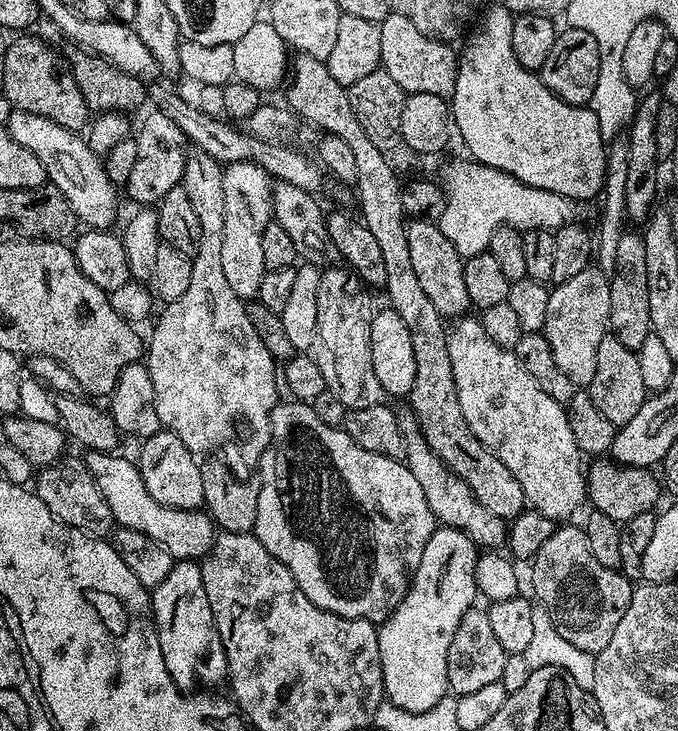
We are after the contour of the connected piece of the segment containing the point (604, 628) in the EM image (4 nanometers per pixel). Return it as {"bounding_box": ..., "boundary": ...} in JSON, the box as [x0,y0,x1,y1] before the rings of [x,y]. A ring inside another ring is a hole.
{"bounding_box":[531,522,634,654],"boundary":[[[568,522],[563,526],[553,527],[550,538],[542,542],[542,546],[531,557],[532,564],[532,592],[546,614],[550,614],[550,622],[554,622],[554,630],[566,638],[566,642],[578,646],[578,650],[586,650],[593,654],[601,652],[614,638],[614,630],[618,630],[618,622],[622,622],[622,614],[626,614],[626,606],[630,606],[630,598],[634,587],[633,581],[623,572],[602,566],[598,558],[590,550],[590,542],[586,542],[586,534],[583,527]]]}

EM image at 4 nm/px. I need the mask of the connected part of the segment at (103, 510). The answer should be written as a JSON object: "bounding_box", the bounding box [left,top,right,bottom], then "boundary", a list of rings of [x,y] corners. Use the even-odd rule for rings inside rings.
{"bounding_box":[34,455,114,538],"boundary":[[[65,455],[54,464],[39,469],[34,476],[34,491],[42,502],[46,502],[46,510],[54,514],[63,524],[71,528],[79,528],[88,536],[104,538],[113,531],[114,521],[110,514],[110,506],[106,506],[106,498],[102,498],[102,490],[94,482],[90,470],[78,455]]]}

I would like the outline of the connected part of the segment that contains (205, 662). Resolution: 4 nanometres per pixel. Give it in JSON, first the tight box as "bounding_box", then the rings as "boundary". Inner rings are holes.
{"bounding_box":[150,560,228,690],"boundary":[[[177,560],[172,565],[170,574],[162,582],[158,582],[156,587],[151,589],[150,599],[152,601],[152,619],[156,621],[156,633],[158,634],[158,646],[162,650],[162,662],[166,662],[166,670],[172,675],[172,680],[177,688],[181,690],[192,690],[197,686],[212,686],[208,684],[224,684],[228,674],[228,659],[224,653],[224,647],[218,634],[218,626],[214,622],[214,614],[210,610],[210,598],[206,598],[206,586],[202,582],[202,570],[200,564],[194,560]]]}

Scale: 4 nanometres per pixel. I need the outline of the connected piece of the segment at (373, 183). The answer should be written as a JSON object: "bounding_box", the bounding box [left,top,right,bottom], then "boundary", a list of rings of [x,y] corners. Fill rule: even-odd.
{"bounding_box":[286,55,526,522],"boundary":[[[297,55],[295,59],[291,61],[290,75],[286,80],[287,107],[304,122],[308,122],[311,116],[320,116],[324,123],[323,131],[345,140],[354,154],[354,167],[358,169],[354,185],[356,200],[360,203],[358,216],[364,221],[366,230],[374,234],[378,247],[382,249],[386,265],[383,291],[388,292],[387,303],[398,314],[398,318],[406,322],[406,330],[410,330],[410,343],[414,346],[414,386],[410,393],[410,411],[418,422],[420,434],[430,450],[442,458],[444,465],[458,474],[466,486],[470,486],[474,498],[478,498],[478,502],[482,502],[490,514],[511,522],[526,508],[522,486],[518,486],[518,478],[514,478],[503,462],[470,431],[462,414],[458,390],[454,386],[454,366],[450,366],[445,317],[438,314],[434,302],[430,302],[430,297],[422,291],[414,275],[414,266],[410,263],[410,245],[406,242],[408,225],[402,206],[402,180],[396,177],[391,162],[384,157],[387,156],[385,149],[374,146],[374,142],[366,138],[366,130],[362,130],[362,122],[358,122],[354,114],[354,106],[350,106],[347,88],[334,82],[327,63],[309,56]]]}

